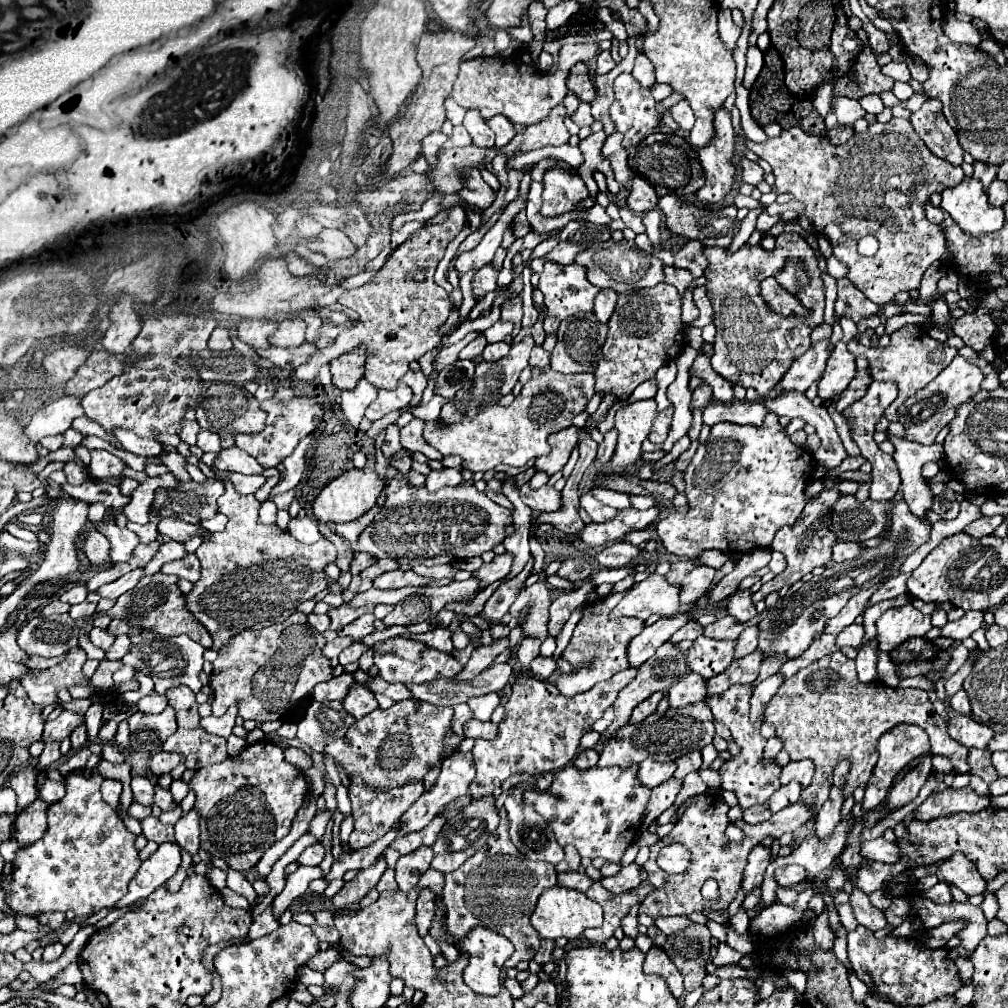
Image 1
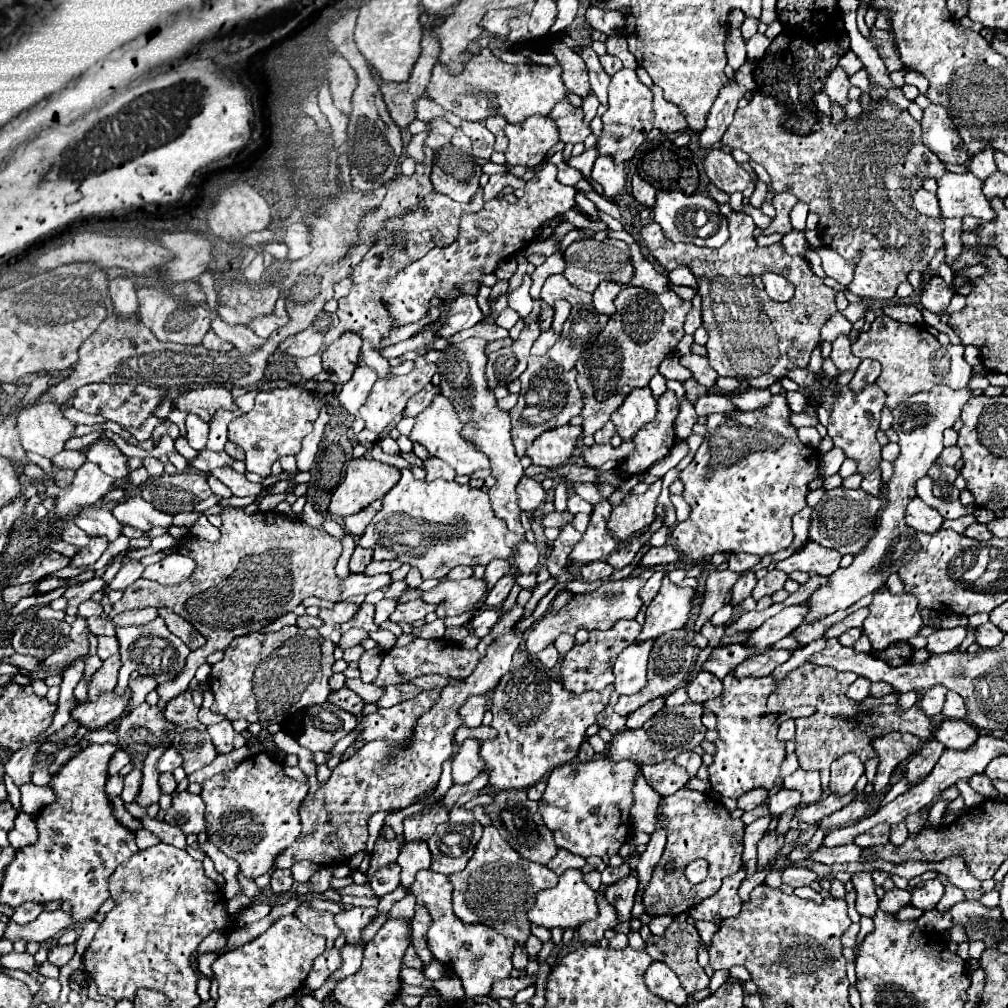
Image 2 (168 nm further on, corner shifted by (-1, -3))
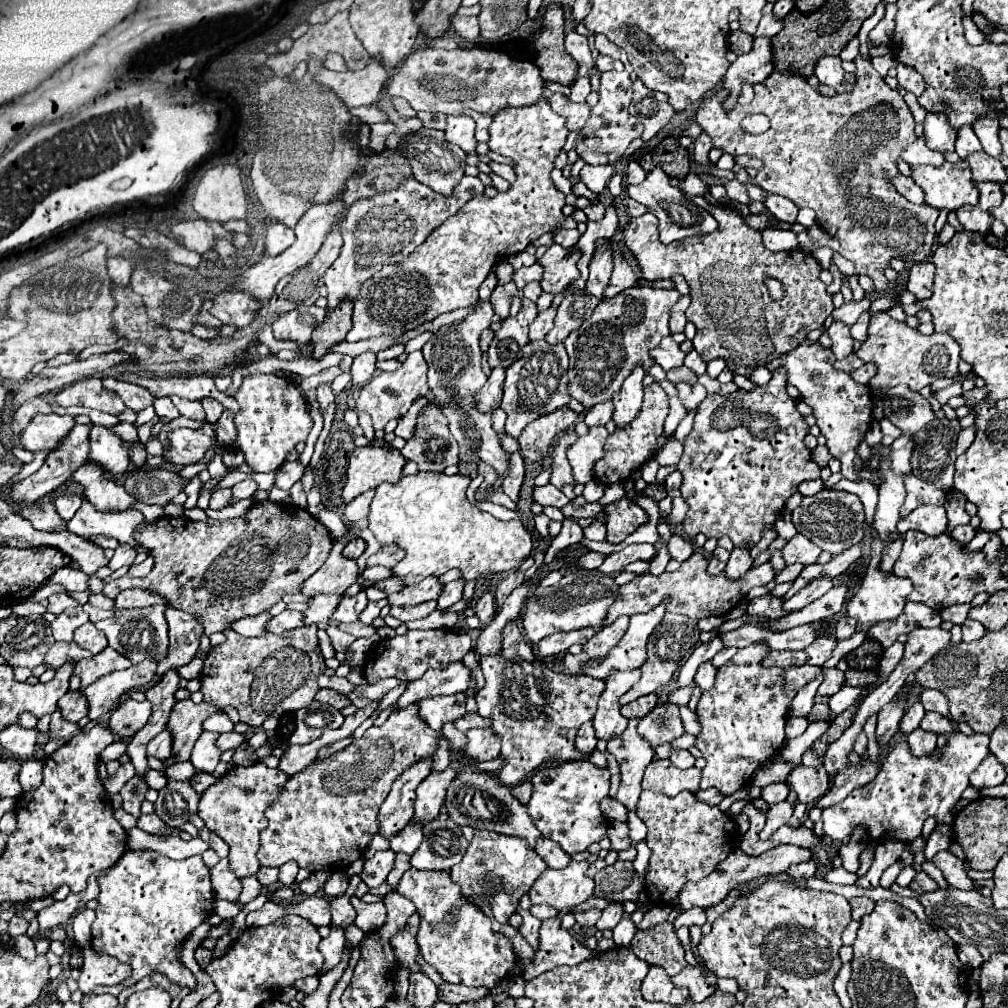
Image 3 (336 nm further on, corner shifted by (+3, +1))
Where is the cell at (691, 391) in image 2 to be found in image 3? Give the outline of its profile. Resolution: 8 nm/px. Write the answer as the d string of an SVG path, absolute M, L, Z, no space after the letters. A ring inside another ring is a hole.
M675 368L675 370L669 370L667 372L667 380L673 382L673 384L679 384L679 382L687 382L687 384L693 384L697 380L697 376L689 370L689 368Z

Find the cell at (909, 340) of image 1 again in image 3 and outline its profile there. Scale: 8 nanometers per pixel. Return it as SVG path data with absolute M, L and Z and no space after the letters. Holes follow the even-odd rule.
M873 312L867 338L855 354L863 362L873 362L877 366L877 374L869 382L869 386L881 396L885 396L897 384L905 384L911 390L921 390L925 386L931 386L937 378L945 376L955 378L959 374L957 370L959 344L955 344L951 336L947 334L925 336L917 328L909 328L905 322L893 320L887 312Z

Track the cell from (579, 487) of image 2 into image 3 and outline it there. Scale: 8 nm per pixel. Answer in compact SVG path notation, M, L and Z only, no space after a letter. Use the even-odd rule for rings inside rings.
M575 432L565 434L565 436L559 438L557 446L553 448L553 454L551 454L551 458L553 458L553 464L551 464L551 484L553 484L555 488L563 488L563 486L567 486L567 484L571 484L571 486L577 484L575 478L573 478L573 472L571 472L571 464L569 464L567 456L565 456L567 448L569 448L575 440L577 440L577 434L575 434Z

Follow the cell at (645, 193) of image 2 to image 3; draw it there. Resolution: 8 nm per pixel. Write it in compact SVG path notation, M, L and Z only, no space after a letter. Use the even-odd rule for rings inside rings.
M633 160L627 164L627 176L625 176L625 182L627 184L641 184L645 180L645 170Z

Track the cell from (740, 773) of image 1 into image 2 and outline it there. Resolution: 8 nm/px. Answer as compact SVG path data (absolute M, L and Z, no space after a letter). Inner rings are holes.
M733 670L723 678L723 694L707 700L703 706L717 716L719 738L715 744L713 764L709 766L709 782L715 792L727 798L739 798L753 788L771 790L779 766L785 760L785 742L777 740L777 712L767 710L767 698L775 690L775 678L735 678Z

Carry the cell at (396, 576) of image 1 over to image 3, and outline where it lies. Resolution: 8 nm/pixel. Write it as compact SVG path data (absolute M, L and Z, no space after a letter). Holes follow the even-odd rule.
M354 525L351 528L352 535L339 538L325 560L325 564L303 584L303 594L313 598L317 594L343 594L351 584L357 582L357 578L363 576L365 568L359 568L355 560L343 558L343 548L347 542L357 538L357 533L362 530L361 527Z

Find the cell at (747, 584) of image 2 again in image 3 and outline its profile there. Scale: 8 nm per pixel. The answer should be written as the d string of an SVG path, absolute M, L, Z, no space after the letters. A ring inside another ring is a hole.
M735 548L731 552L731 558L729 558L727 566L725 566L725 576L729 580L737 580L751 568L751 564L753 564L753 560L751 560L749 552L743 552L743 548Z

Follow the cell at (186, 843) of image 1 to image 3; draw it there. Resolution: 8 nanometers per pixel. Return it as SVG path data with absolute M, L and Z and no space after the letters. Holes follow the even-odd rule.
M169 780L169 784L159 792L159 798L155 802L155 814L169 826L181 828L185 822L189 822L189 816L197 814L199 794L191 788L189 782L175 782Z

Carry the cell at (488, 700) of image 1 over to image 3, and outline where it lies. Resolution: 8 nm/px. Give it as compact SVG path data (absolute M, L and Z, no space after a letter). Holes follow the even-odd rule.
M465 692L451 694L451 696L435 696L435 698L421 700L419 702L419 712L431 728L441 730L447 722L455 722L455 720L459 720L467 714L465 702L467 702Z

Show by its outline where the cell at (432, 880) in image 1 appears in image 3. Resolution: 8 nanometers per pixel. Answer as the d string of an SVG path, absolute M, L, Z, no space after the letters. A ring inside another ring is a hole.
M409 868L403 874L397 892L415 904L421 916L417 934L421 956L445 978L445 982L493 988L507 976L509 968L517 960L509 938L493 932L491 918L463 900L461 888L449 878L449 872L427 872Z

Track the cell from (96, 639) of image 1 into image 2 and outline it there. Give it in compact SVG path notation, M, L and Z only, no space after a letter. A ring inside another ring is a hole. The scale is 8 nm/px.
M91 616L89 620L89 630L95 636L115 636L115 624L109 618L101 618L101 616Z

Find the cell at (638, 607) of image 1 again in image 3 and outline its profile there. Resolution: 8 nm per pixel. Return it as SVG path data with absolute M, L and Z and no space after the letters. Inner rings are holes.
M599 570L571 572L563 576L561 582L555 586L535 588L523 610L523 630L527 640L531 644L537 644L539 640L555 632L571 632L581 628L603 626L607 612L617 598L617 592L619 592L619 584L615 584L615 576L601 574Z

